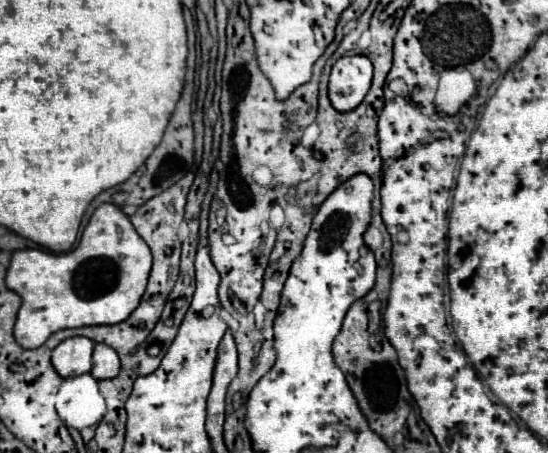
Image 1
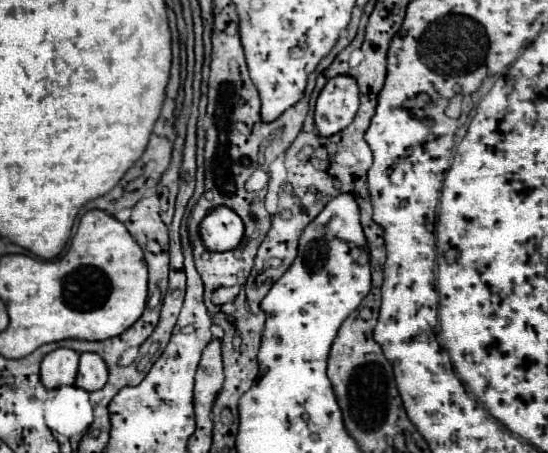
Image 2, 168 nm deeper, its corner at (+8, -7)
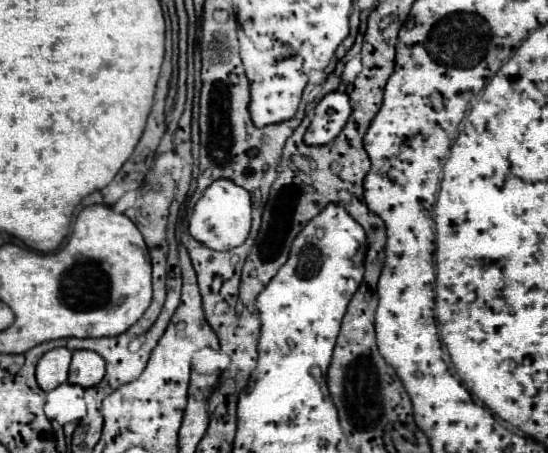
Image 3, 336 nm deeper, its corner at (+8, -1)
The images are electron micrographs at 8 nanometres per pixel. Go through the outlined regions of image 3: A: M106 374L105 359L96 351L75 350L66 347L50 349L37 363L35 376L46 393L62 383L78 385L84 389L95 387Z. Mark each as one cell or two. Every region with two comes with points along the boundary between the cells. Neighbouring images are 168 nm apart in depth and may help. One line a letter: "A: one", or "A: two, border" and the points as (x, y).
A: two, border (73, 352), (68, 368), (67, 382)

